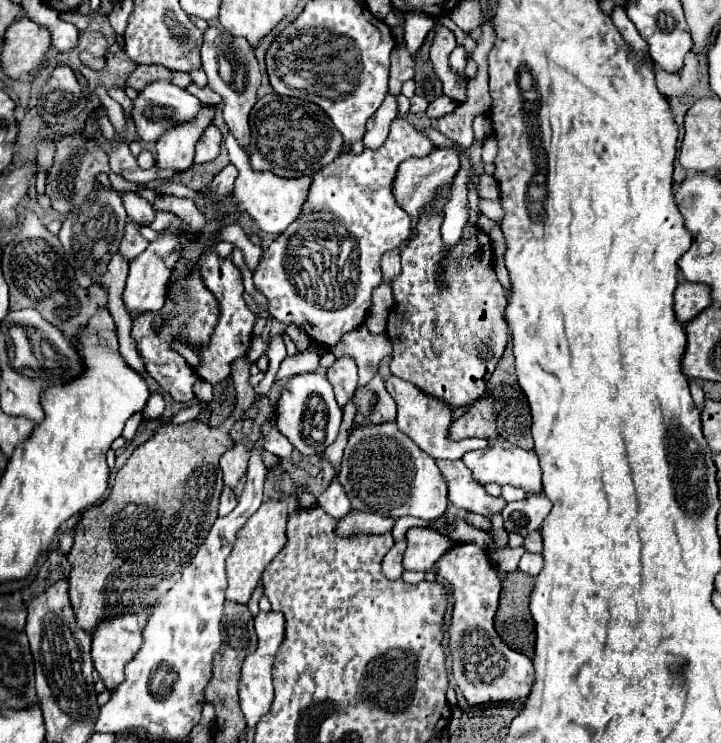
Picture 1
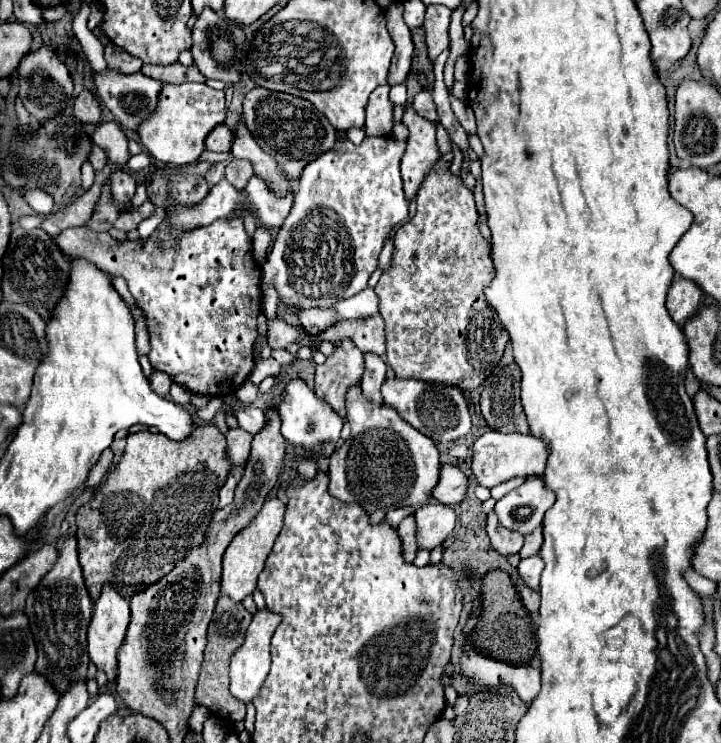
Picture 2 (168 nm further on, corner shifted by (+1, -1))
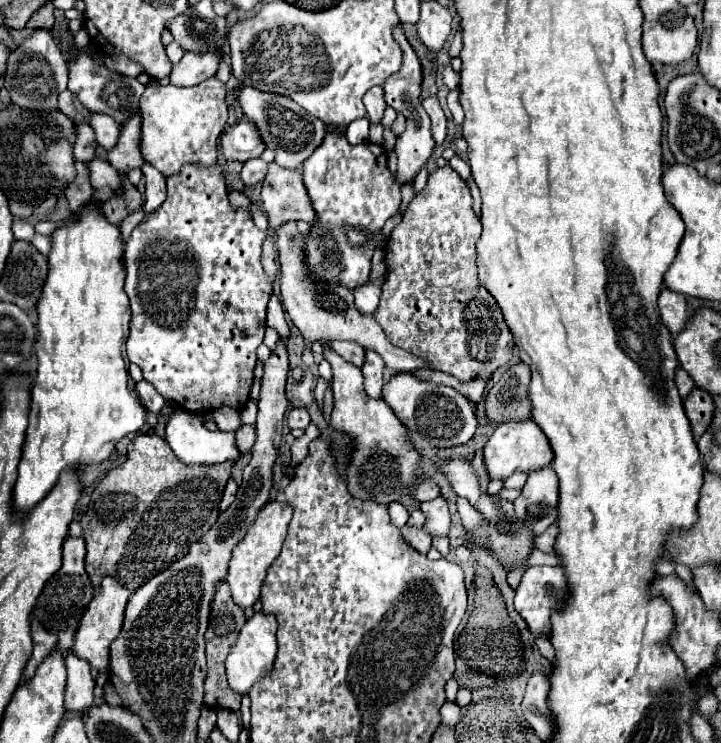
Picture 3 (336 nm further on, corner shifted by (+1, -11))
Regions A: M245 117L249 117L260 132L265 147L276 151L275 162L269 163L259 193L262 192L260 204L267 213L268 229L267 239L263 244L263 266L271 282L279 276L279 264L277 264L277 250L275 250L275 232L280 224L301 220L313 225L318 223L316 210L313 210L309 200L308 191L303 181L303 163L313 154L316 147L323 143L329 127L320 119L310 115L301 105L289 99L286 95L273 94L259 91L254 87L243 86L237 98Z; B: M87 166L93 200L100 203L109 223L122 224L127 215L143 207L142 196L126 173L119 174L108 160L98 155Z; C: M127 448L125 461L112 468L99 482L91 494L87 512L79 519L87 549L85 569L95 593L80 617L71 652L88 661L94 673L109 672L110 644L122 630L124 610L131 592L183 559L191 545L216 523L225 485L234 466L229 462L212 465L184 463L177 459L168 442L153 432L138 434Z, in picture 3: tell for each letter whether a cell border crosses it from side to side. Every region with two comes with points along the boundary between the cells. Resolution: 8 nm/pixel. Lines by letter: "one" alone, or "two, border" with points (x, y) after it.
A: two, border (274, 162), (284, 168), (301, 167)
B: two, border (120, 174), (120, 191), (100, 203)
C: two, border (97, 590), (100, 582), (107, 575), (110, 575), (131, 591)

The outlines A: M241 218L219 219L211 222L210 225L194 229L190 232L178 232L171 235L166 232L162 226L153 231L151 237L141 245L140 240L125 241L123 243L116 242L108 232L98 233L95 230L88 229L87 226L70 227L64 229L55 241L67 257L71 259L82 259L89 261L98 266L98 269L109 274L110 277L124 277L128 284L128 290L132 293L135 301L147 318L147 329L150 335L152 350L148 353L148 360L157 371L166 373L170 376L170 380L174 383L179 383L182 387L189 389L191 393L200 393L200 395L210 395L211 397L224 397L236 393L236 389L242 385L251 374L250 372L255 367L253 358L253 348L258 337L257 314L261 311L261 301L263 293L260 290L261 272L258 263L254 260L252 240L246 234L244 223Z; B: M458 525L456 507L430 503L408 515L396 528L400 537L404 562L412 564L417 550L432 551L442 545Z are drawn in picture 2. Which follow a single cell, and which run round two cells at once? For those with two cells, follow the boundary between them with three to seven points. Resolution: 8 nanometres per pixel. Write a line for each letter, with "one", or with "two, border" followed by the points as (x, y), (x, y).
A: one
B: two, border (413, 514), (416, 526), (415, 540), (417, 549)

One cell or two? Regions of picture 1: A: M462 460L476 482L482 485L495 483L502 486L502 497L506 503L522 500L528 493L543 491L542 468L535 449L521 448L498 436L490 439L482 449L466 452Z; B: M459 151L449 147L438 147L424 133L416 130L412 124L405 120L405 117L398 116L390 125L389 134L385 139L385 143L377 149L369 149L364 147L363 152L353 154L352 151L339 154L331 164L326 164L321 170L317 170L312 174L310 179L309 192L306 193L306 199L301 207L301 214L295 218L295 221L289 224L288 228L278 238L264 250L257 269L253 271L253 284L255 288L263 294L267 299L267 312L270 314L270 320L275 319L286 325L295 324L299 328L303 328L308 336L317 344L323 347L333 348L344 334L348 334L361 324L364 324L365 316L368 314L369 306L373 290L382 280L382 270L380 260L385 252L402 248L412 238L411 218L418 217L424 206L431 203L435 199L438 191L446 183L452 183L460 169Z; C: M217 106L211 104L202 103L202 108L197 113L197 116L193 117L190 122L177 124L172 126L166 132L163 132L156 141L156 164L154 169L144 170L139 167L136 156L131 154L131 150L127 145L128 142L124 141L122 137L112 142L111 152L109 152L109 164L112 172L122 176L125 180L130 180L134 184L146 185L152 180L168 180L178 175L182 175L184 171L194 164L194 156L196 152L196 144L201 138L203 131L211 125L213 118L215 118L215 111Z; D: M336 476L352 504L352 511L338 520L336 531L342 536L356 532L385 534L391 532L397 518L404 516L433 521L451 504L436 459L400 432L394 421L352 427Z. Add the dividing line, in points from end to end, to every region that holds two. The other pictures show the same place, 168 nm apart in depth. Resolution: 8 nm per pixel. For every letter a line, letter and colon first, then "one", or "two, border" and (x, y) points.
A: two, border (502, 486), (504, 484), (520, 486), (527, 493)
B: two, border (436, 145), (421, 157), (408, 157), (397, 167), (392, 194), (411, 217)
C: two, border (155, 168), (175, 168), (183, 171)
D: two, border (352, 509), (356, 508), (363, 512), (387, 515), (396, 519)

